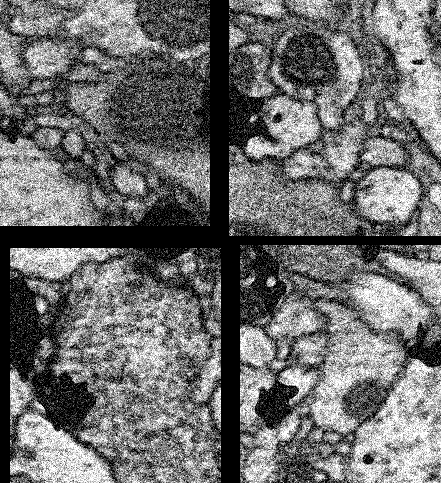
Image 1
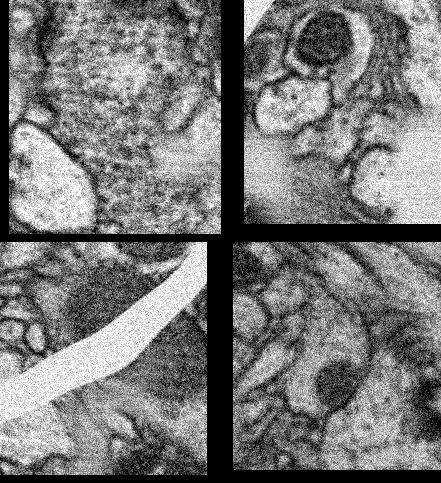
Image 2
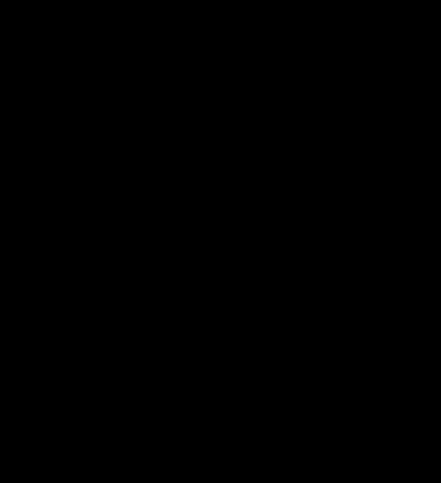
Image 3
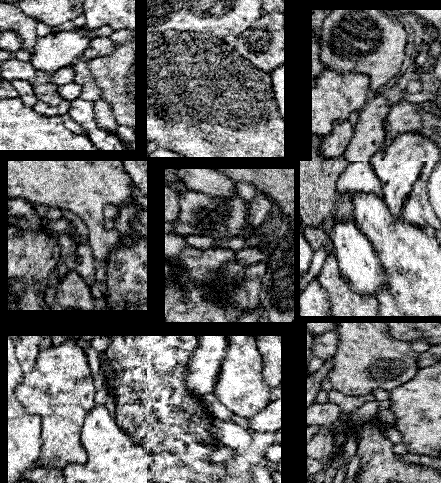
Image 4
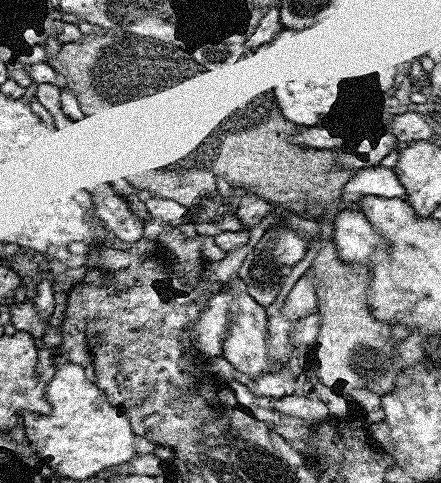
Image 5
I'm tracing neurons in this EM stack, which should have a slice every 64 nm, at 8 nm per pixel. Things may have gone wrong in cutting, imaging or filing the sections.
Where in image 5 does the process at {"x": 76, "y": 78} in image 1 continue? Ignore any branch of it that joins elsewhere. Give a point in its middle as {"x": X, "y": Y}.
{"x": 66, "y": 32}

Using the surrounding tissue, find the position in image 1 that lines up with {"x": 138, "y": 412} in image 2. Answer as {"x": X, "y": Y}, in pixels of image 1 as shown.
{"x": 151, "y": 169}

